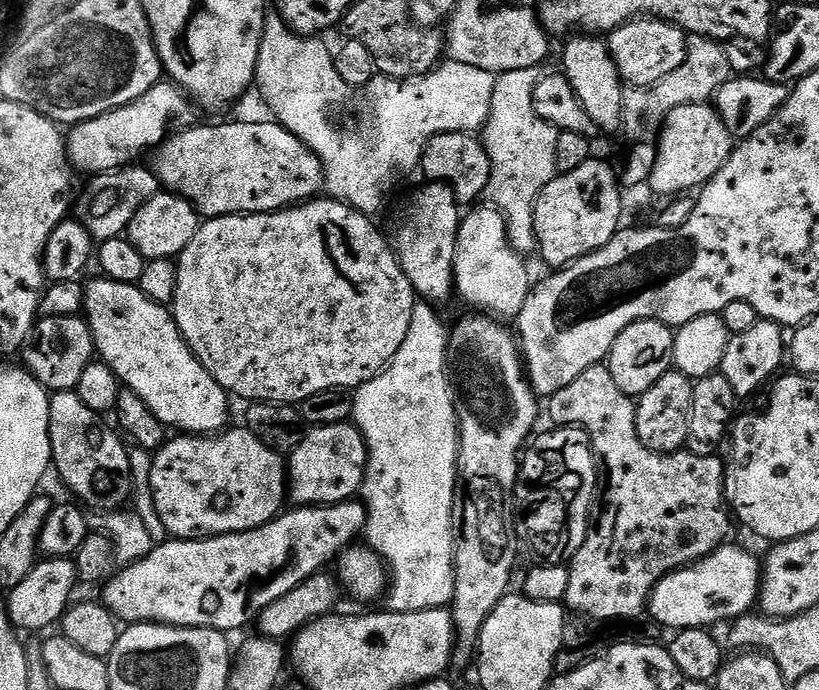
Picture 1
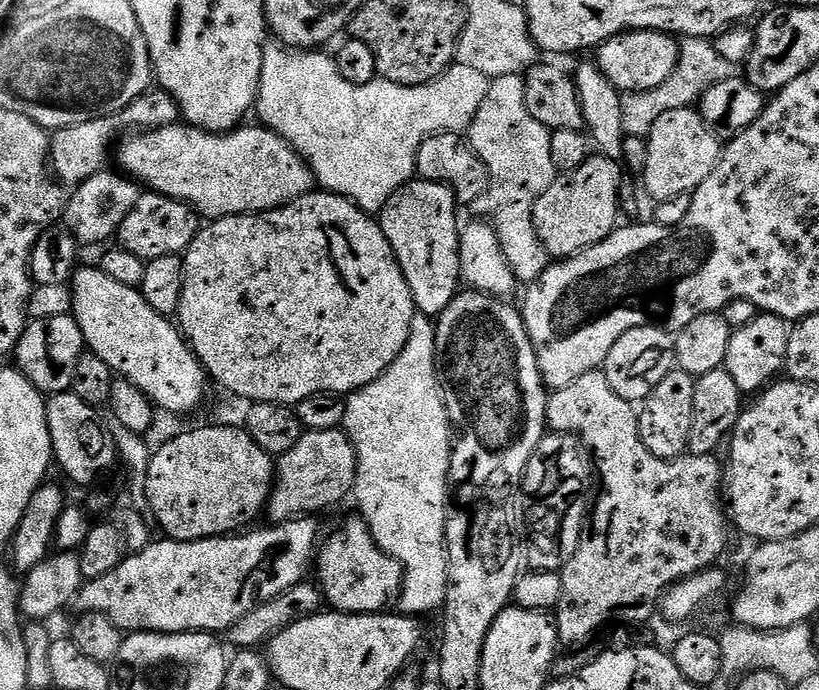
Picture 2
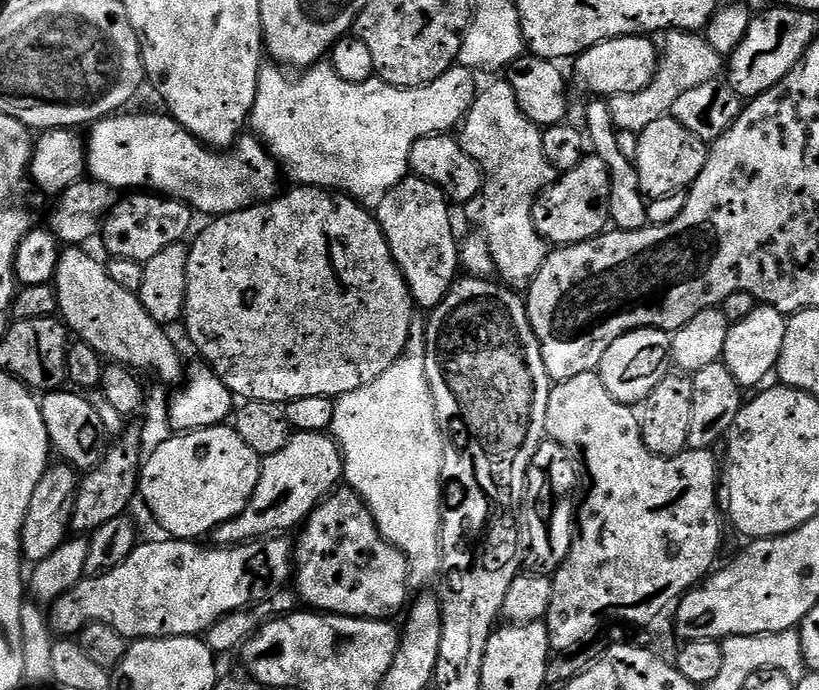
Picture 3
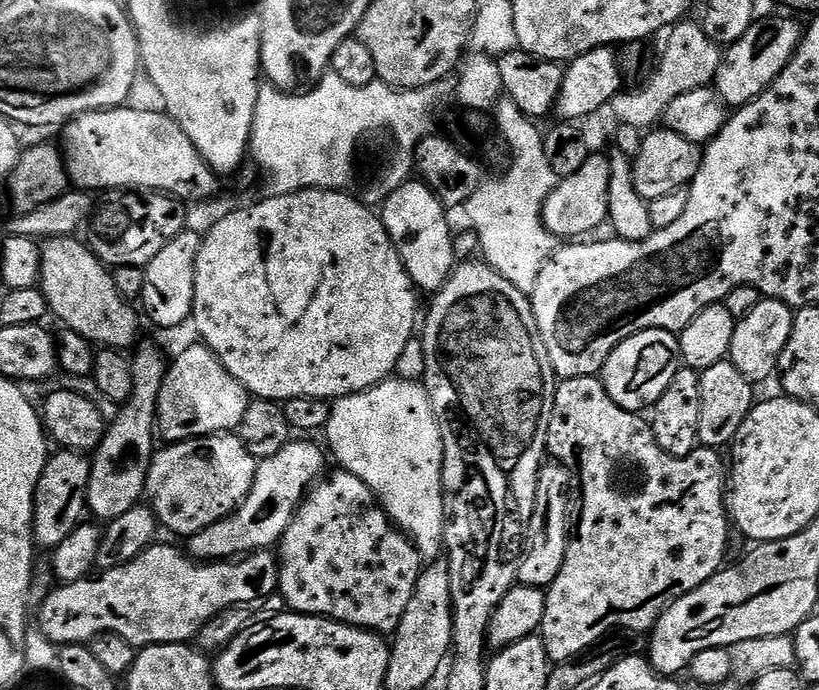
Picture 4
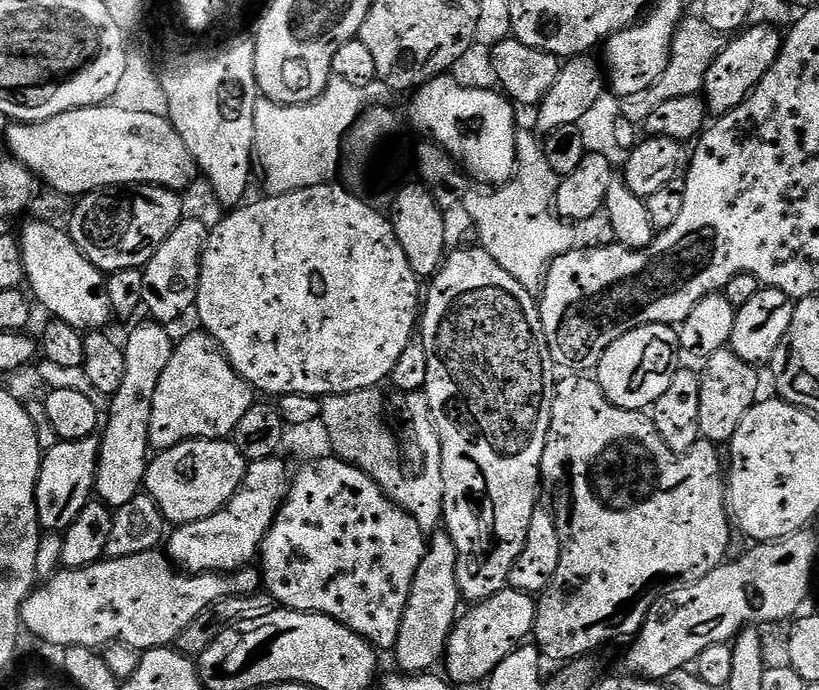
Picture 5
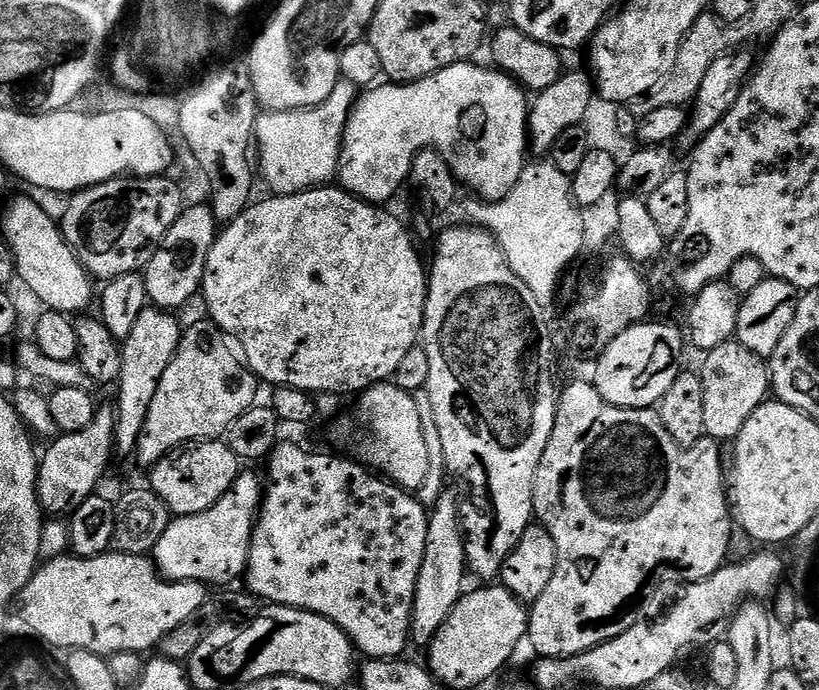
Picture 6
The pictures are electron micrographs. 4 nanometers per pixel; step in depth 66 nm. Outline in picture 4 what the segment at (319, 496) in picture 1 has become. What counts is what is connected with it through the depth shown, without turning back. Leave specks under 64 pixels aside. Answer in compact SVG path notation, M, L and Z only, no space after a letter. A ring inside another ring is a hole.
M296 439L282 446L278 454L257 463L256 477L254 484L250 486L250 494L246 494L244 501L229 516L214 522L214 526L206 526L204 530L191 536L187 541L189 548L187 551L195 559L201 562L230 560L250 552L268 550L279 545L298 506L307 496L309 488L325 471L325 449L321 445L320 449L318 445L311 444L308 441L311 439Z

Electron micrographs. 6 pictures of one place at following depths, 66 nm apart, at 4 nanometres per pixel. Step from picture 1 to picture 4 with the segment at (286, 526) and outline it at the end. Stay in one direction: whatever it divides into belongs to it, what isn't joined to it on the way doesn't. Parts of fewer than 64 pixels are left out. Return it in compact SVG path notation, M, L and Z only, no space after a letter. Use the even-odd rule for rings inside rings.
M153 542L146 551L122 566L105 568L83 580L54 587L38 611L38 631L56 646L87 645L103 632L118 634L118 638L126 638L126 642L134 646L183 644L191 641L202 625L214 618L214 614L227 608L249 606L260 595L268 596L271 592L273 595L279 589L280 565L271 551L257 550L230 560L201 562L183 551L180 553L172 544L160 543Z

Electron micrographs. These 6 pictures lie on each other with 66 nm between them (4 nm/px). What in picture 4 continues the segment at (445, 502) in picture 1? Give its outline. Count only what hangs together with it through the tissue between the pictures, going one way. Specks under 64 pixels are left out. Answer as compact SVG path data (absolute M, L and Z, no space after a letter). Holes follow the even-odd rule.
M389 378L380 384L375 384L373 388L367 388L364 392L355 392L349 396L341 396L339 400L331 405L332 413L328 419L328 424L322 429L322 436L328 439L326 443L327 451L337 460L339 467L343 471L354 474L354 478L362 478L362 482L366 482L366 486L370 486L372 493L376 495L376 501L384 509L384 513L392 520L392 523L411 540L413 546L420 552L421 557L425 561L432 562L437 559L436 556L441 555L444 548L444 443L442 442L442 434L440 427L436 421L436 415L432 409L432 403L428 397L428 389L423 383L412 380L396 380L397 378Z

